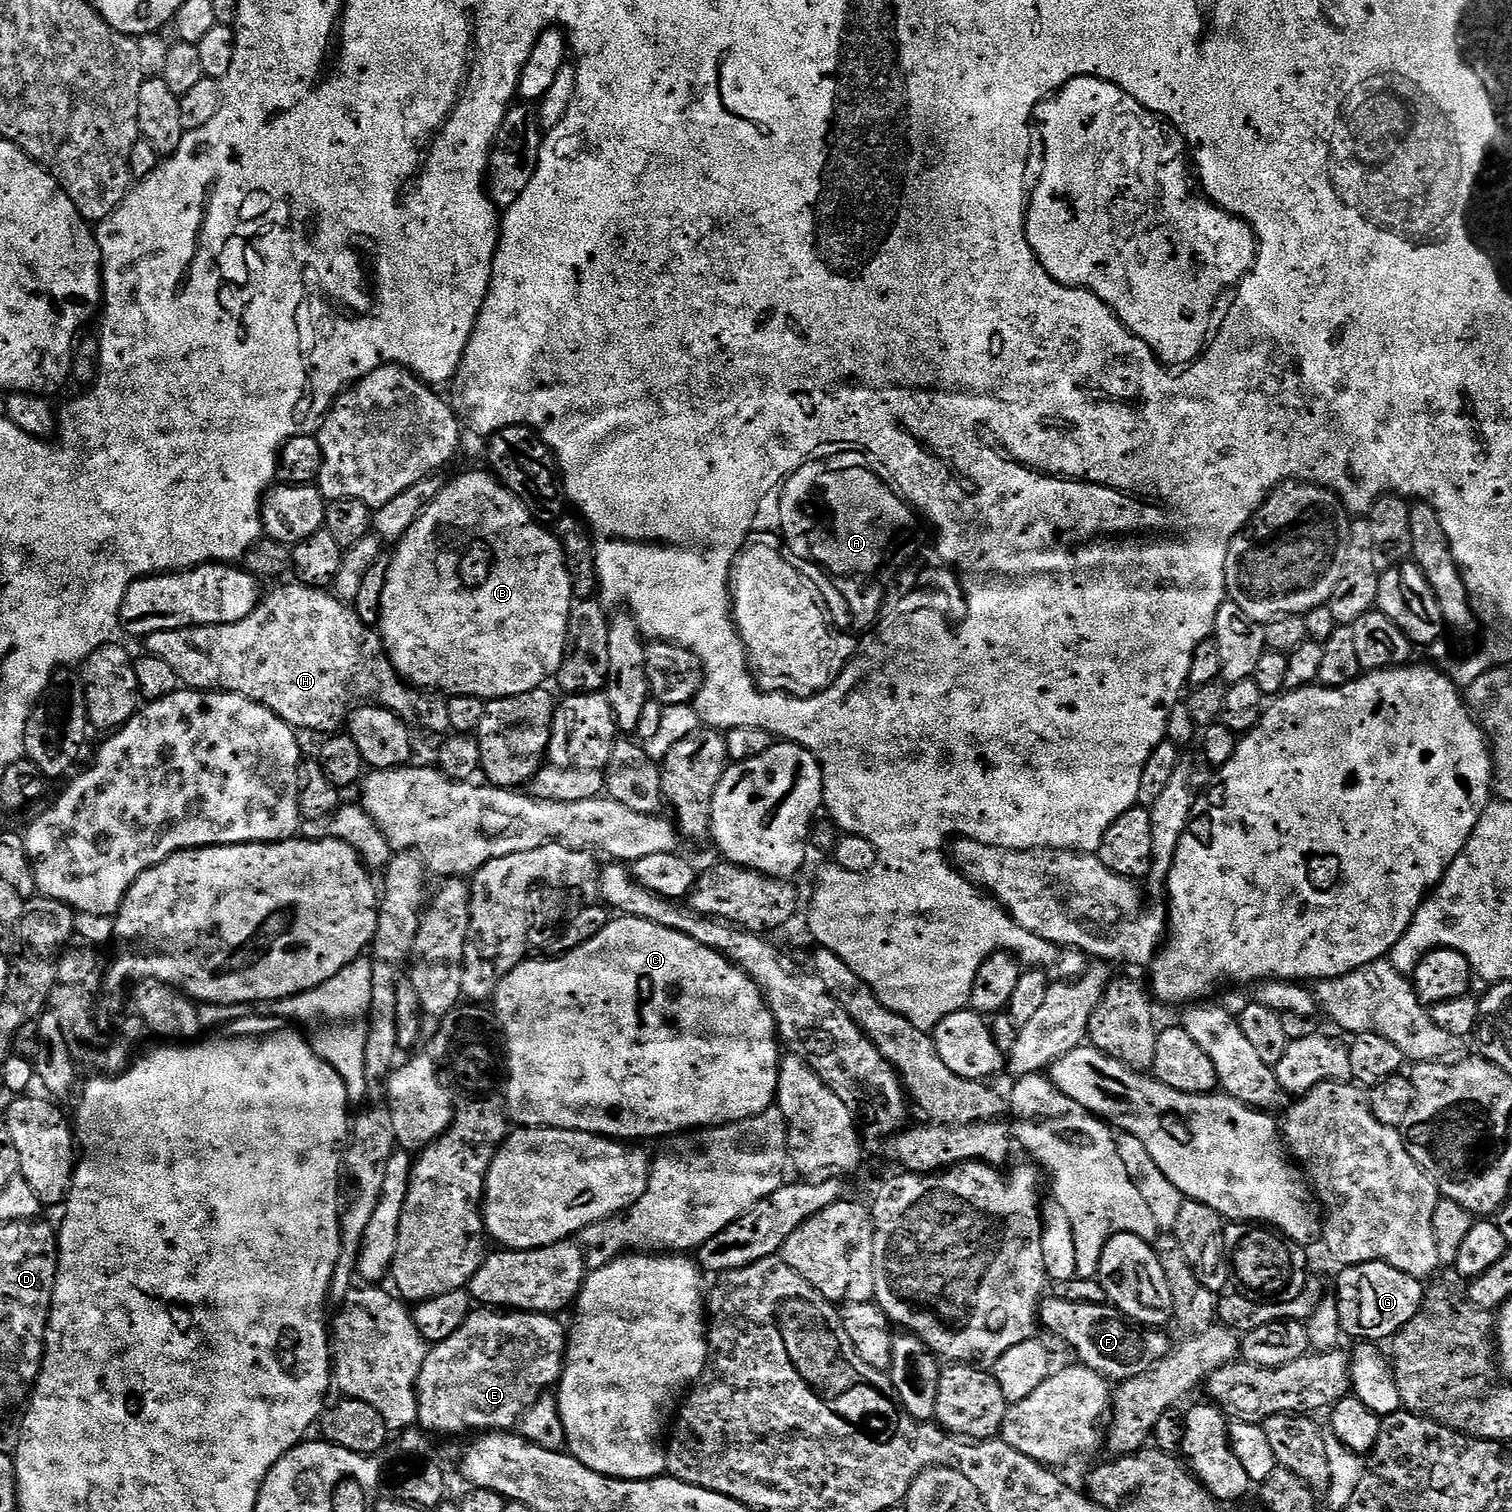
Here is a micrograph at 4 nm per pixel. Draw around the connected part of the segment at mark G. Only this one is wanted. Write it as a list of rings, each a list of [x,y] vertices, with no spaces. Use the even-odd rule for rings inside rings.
[[[1375,1260],[1374,1262],[1347,1265],[1343,1271],[1344,1273],[1336,1282],[1334,1299],[1340,1314],[1341,1329],[1345,1333],[1349,1332],[1352,1336],[1360,1336],[1356,1338],[1363,1338],[1368,1342],[1381,1342],[1380,1340],[1384,1339],[1387,1341],[1403,1330],[1403,1327],[1418,1314],[1424,1304],[1425,1285],[1420,1285],[1423,1283],[1417,1277],[1395,1268],[1392,1264],[1387,1264],[1382,1260]]]

